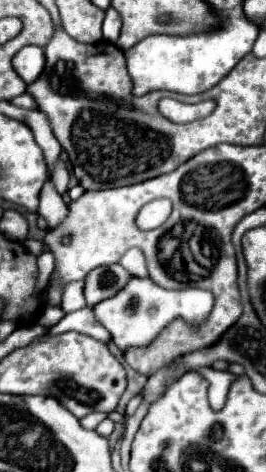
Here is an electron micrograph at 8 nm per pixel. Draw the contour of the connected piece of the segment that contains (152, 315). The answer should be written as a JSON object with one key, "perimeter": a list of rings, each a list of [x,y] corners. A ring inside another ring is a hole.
{"perimeter":[[[131,276],[129,282],[111,298],[93,306],[95,318],[109,330],[113,342],[125,350],[129,346],[147,346],[173,318],[183,318],[187,324],[201,324],[213,308],[213,296],[207,290],[165,290],[151,278]]]}

